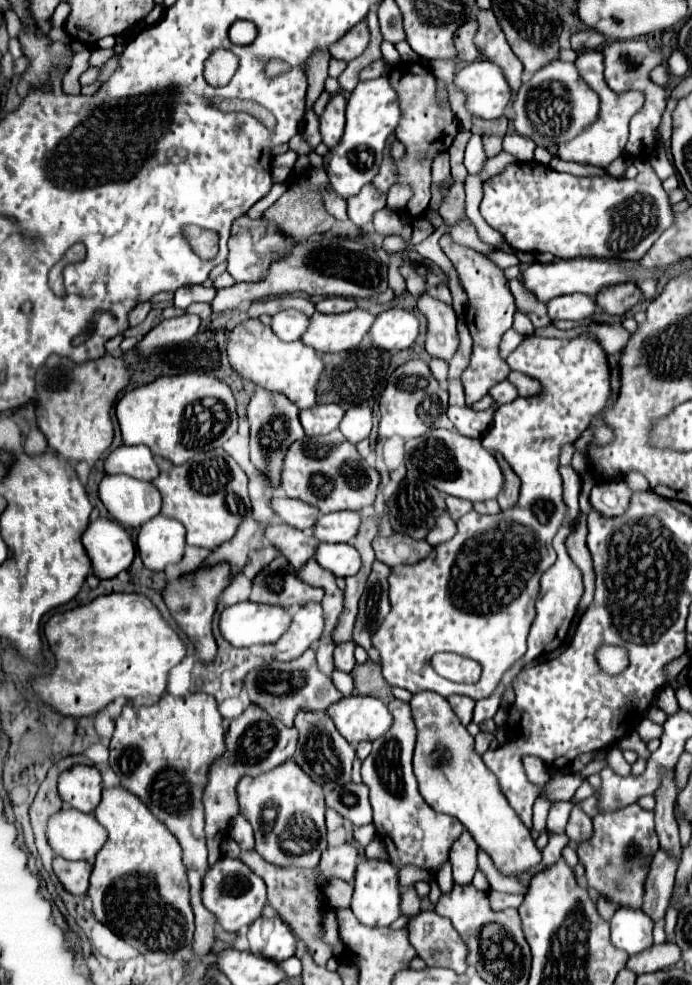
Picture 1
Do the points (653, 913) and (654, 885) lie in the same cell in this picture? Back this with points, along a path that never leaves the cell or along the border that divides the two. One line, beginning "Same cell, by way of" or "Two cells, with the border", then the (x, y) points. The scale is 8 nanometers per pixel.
Same cell, by way of (649, 899)

